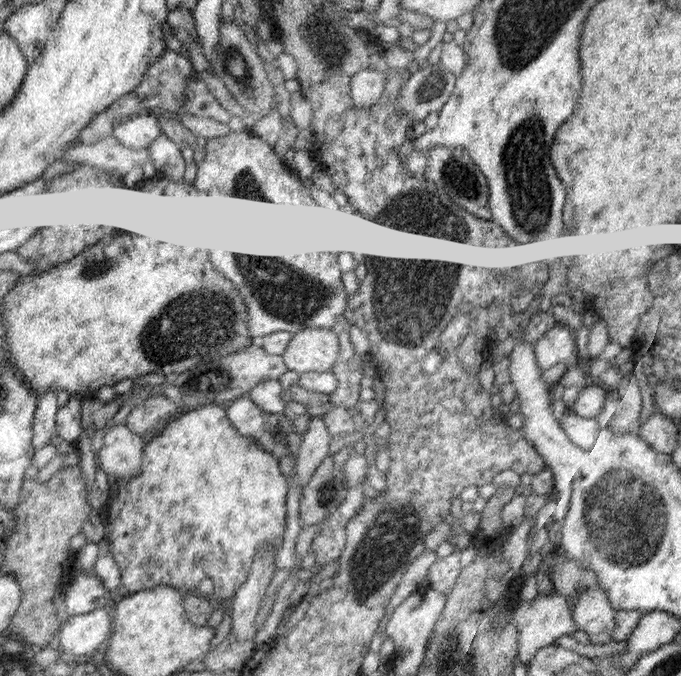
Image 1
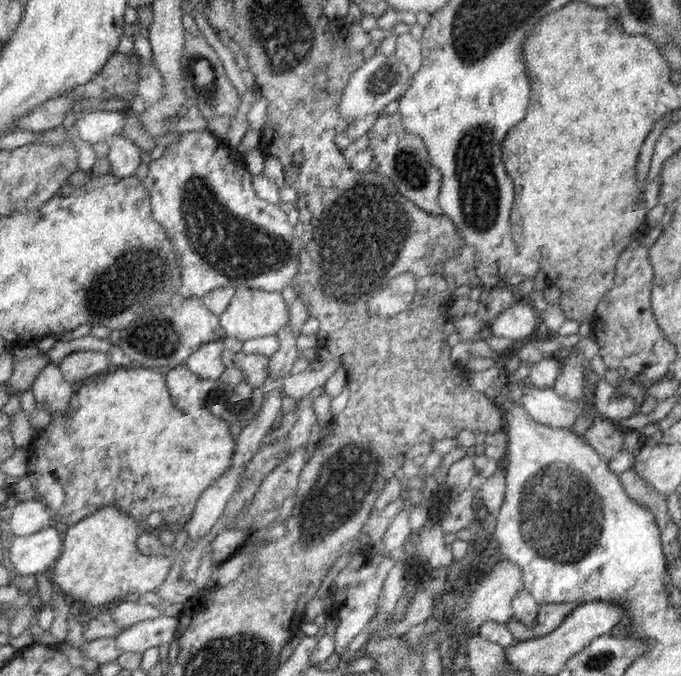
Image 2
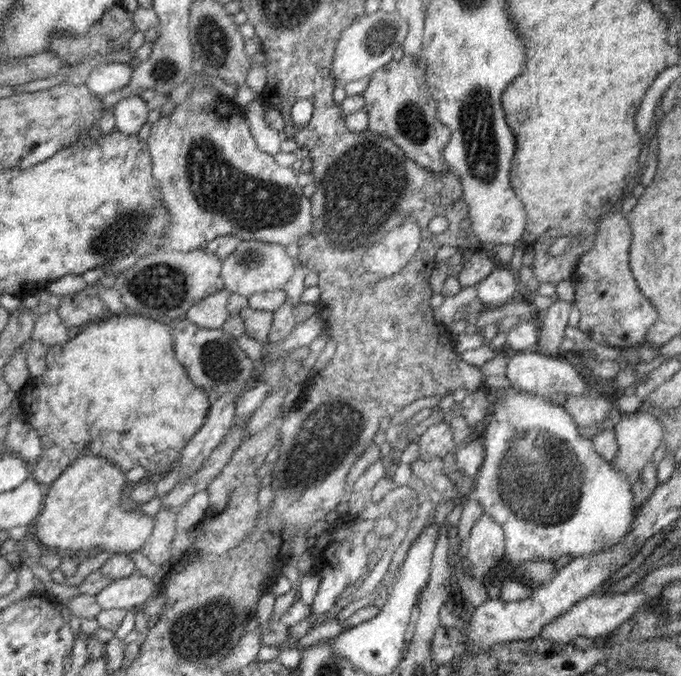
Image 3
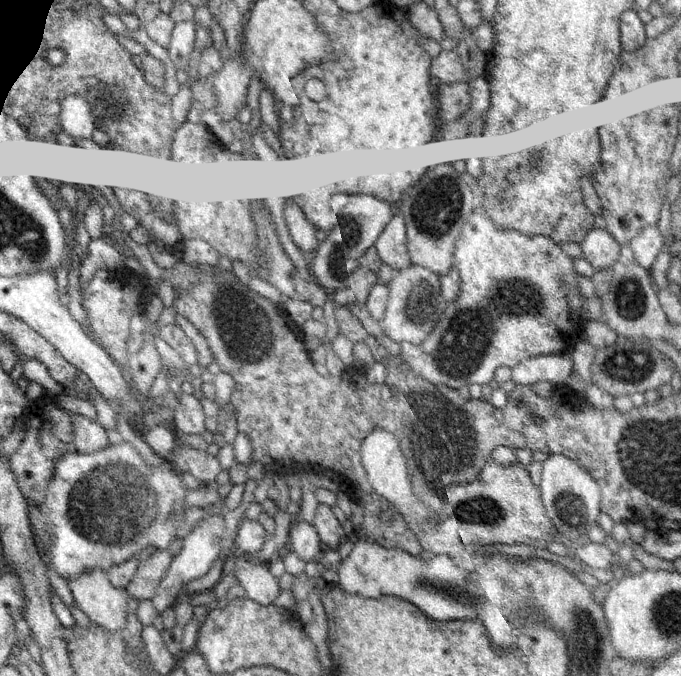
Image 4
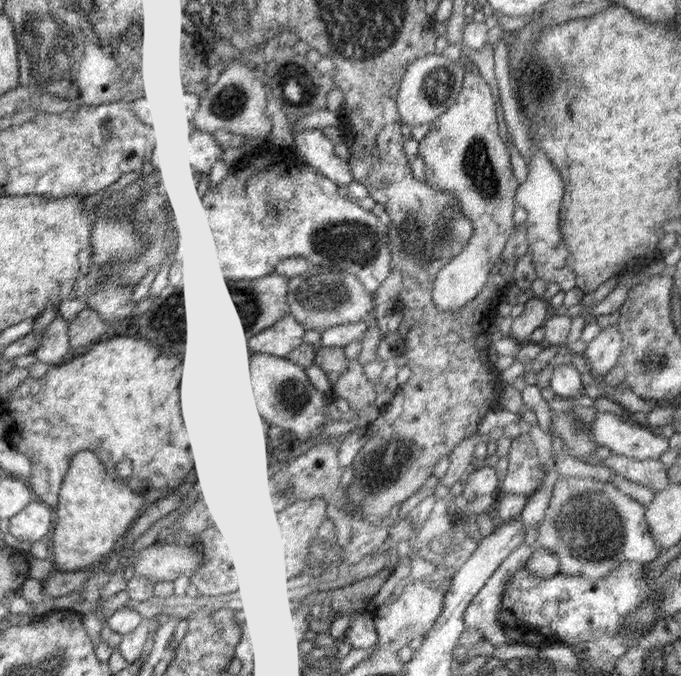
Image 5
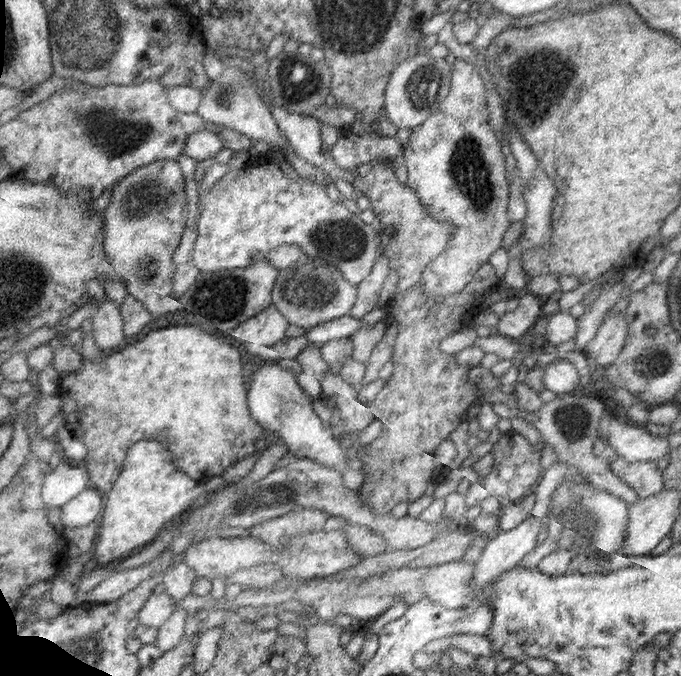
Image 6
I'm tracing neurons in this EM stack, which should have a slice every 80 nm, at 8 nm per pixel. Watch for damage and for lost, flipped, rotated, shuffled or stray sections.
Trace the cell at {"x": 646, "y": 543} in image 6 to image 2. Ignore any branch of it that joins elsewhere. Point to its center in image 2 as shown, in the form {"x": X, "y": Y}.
{"x": 663, "y": 468}

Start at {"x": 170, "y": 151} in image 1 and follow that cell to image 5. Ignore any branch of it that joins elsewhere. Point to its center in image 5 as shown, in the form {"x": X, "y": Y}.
{"x": 201, "y": 152}

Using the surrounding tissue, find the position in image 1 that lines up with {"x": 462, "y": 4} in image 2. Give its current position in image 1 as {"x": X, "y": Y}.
{"x": 499, "y": 9}

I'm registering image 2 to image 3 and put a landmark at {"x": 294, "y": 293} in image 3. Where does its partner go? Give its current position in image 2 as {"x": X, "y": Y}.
{"x": 292, "y": 341}

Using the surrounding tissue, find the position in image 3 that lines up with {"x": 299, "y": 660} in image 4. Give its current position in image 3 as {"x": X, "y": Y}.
{"x": 609, "y": 243}

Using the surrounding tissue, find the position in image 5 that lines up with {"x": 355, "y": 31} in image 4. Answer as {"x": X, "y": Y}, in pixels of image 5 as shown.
{"x": 50, "y": 453}

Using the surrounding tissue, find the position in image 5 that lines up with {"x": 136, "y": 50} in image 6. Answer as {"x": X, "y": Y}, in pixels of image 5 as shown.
{"x": 103, "y": 67}

